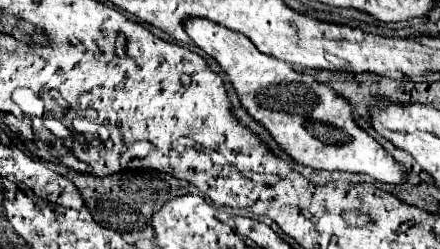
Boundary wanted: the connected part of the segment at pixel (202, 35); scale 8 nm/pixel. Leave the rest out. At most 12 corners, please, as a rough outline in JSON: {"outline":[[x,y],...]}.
{"outline":[[204,18],[186,34],[298,164],[402,184],[330,86]]}

